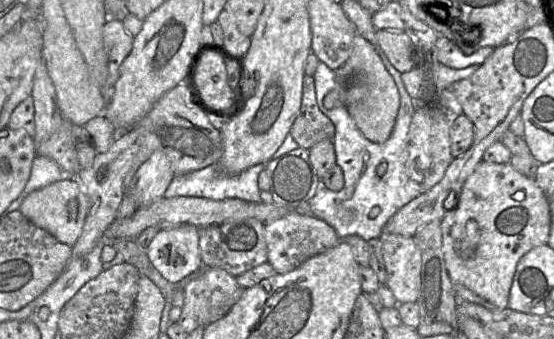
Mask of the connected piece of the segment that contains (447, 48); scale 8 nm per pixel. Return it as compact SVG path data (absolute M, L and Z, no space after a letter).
M440 37L434 45L434 59L449 68L463 69L474 64L481 65L494 49L486 46L472 54L465 54L454 42L446 37Z

